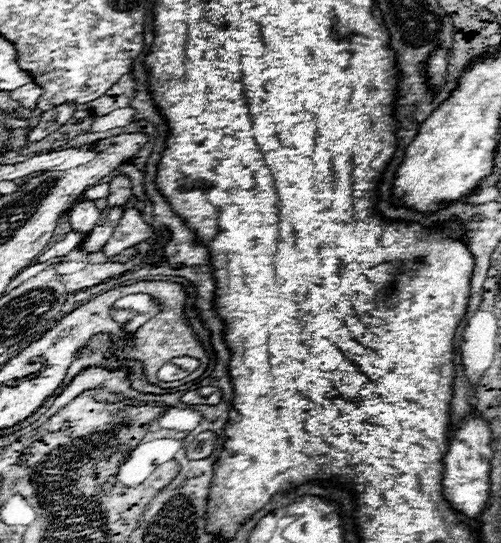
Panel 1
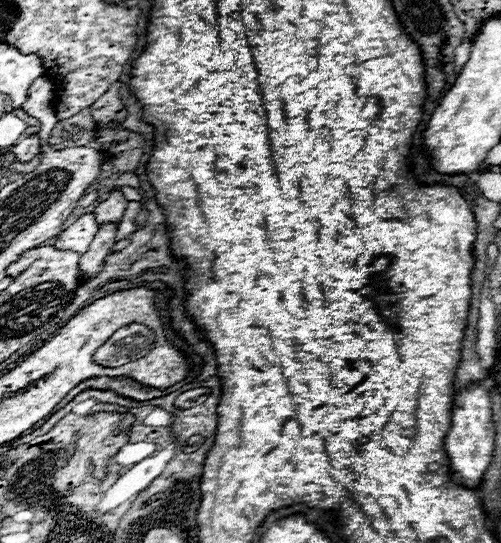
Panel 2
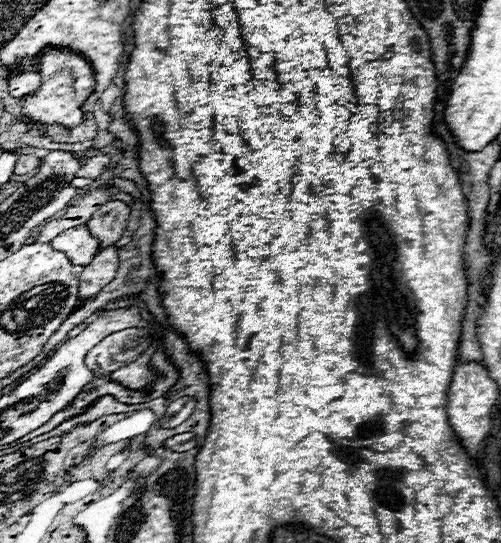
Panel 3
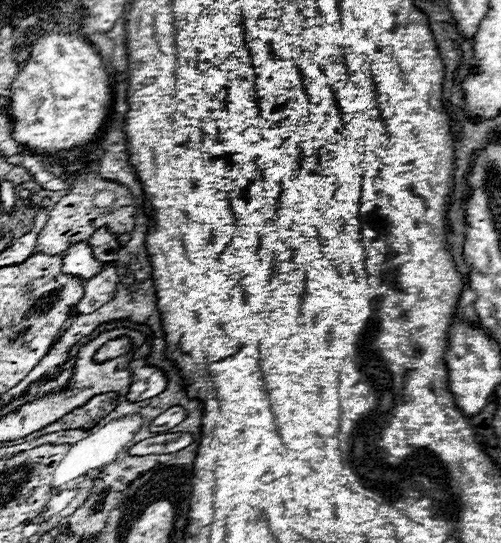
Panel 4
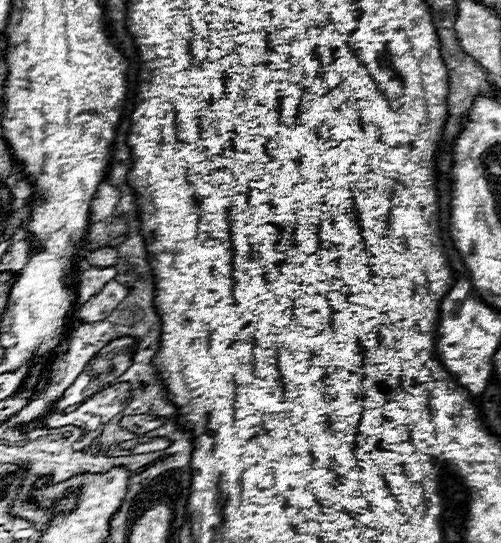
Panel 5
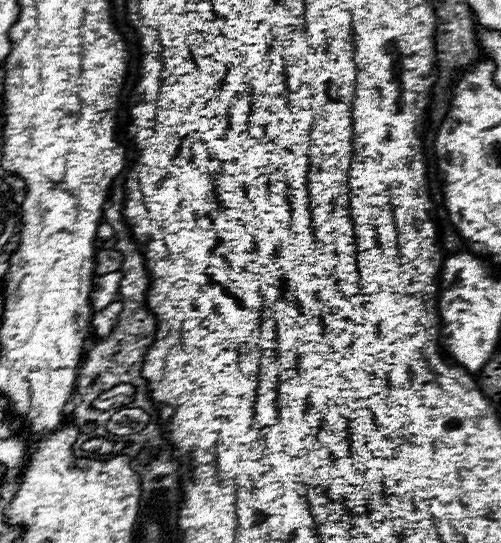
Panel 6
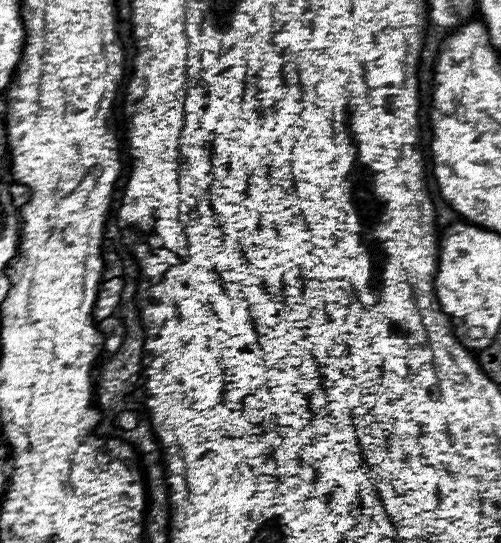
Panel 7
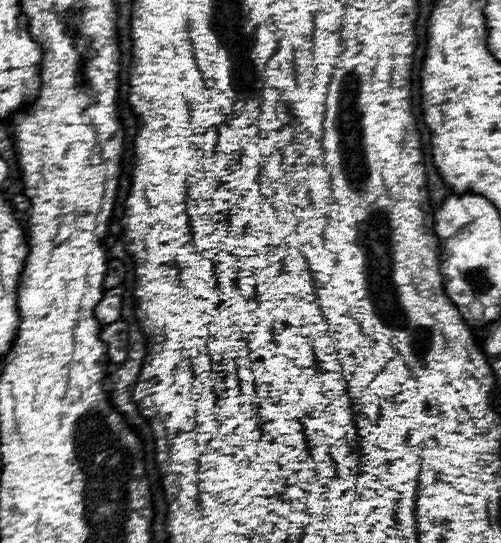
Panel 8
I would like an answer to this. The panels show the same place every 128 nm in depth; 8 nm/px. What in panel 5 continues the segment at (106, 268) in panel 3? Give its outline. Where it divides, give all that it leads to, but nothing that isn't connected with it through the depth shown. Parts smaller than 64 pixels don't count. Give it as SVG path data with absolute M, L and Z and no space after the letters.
M110 280L98 294L76 308L76 318L82 322L98 322L106 318L126 296L128 288L118 284L116 280Z

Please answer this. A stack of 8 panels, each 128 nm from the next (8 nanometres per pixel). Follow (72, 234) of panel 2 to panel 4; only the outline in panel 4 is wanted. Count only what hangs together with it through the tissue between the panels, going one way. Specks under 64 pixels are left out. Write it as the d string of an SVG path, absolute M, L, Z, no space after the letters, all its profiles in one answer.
M78 242L78 244L68 246L62 270L66 274L80 274L86 280L86 278L92 278L94 274L98 274L98 270L102 270L102 266L104 264L94 258L90 244Z

